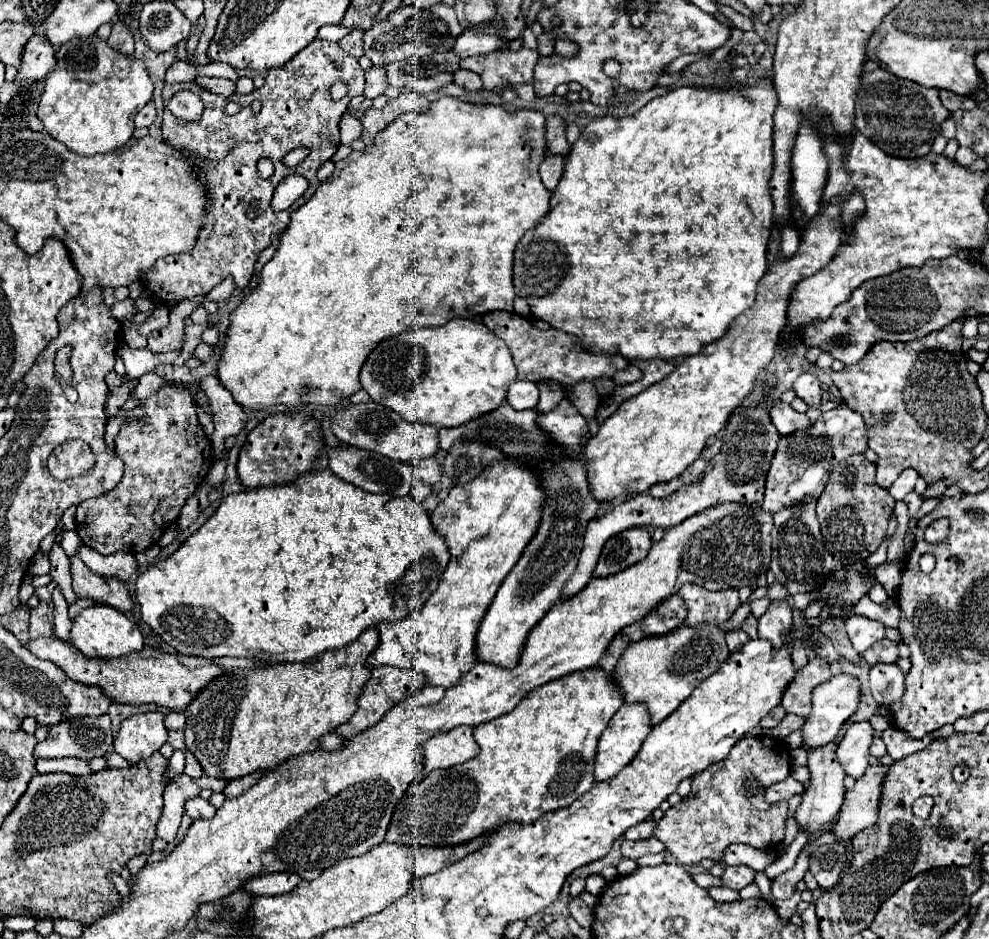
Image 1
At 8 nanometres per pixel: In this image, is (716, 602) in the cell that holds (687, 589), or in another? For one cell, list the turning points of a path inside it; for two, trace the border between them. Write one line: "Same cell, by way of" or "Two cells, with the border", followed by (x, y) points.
Same cell, by way of (702, 594)

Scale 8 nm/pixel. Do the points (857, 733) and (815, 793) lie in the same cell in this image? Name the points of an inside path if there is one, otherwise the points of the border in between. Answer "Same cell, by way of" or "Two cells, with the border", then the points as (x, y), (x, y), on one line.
Two cells, with the border (837, 741), (836, 758), (846, 774)

